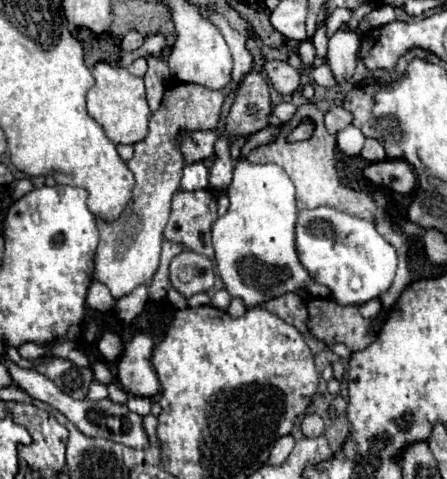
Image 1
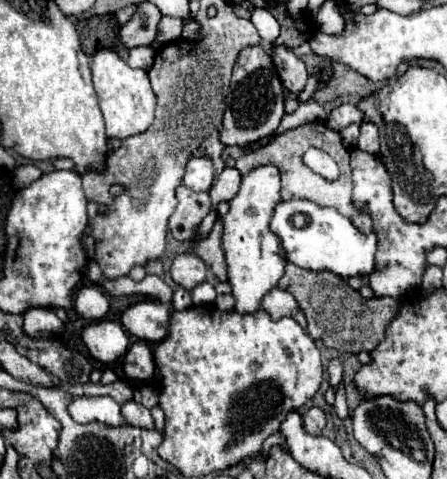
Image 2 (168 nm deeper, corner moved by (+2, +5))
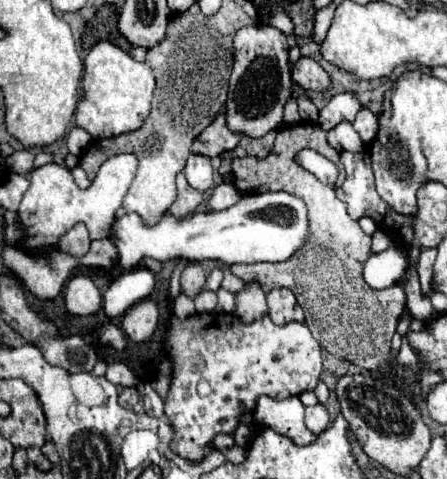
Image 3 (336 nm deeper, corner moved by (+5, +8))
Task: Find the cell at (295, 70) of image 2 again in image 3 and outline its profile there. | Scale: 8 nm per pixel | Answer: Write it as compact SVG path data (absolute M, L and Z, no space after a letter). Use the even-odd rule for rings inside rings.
M301 58L293 70L293 80L303 88L303 90L315 90L315 92L325 92L331 86L329 74L311 58Z

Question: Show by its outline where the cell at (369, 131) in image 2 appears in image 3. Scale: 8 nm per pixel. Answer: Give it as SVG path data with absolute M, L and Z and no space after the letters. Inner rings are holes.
M361 106L361 110L357 112L357 118L353 120L353 128L361 134L363 142L371 142L371 140L375 140L377 130L379 130L377 116L367 106Z

